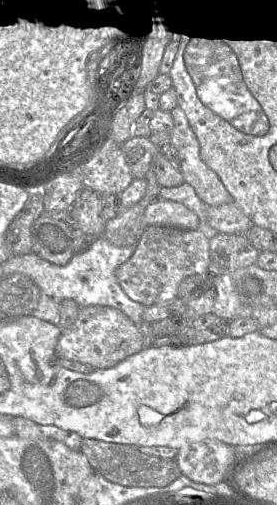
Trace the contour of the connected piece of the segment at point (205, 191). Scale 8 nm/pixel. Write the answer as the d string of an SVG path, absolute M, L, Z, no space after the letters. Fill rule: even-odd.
M177 105L171 111L173 130L170 141L179 156L179 168L184 181L190 184L207 206L233 202L233 197L218 175L201 159L200 144L184 111Z

